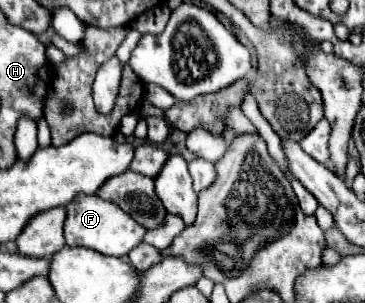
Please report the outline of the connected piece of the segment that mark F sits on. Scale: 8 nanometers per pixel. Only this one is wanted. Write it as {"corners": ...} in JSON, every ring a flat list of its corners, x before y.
{"corners":[[78,194,72,202,66,204,66,220,64,220,64,238,68,246,86,246,106,256,126,256,134,246,142,242,146,228,134,218,130,218,120,206,114,202,106,202,100,196]]}

